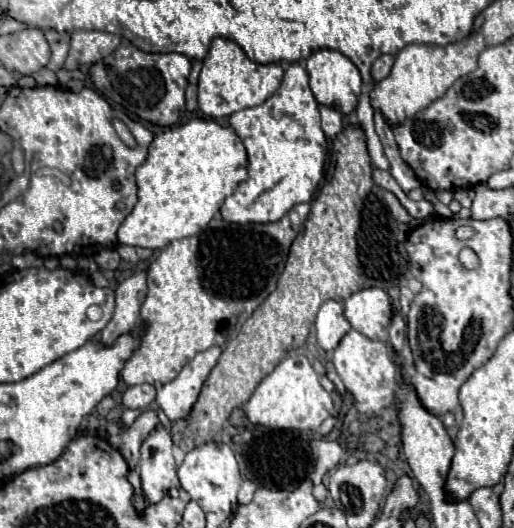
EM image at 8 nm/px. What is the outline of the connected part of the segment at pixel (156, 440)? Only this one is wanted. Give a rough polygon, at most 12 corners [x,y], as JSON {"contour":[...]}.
{"contour":[[158,425],[136,469],[148,503],[176,481],[172,437]]}

